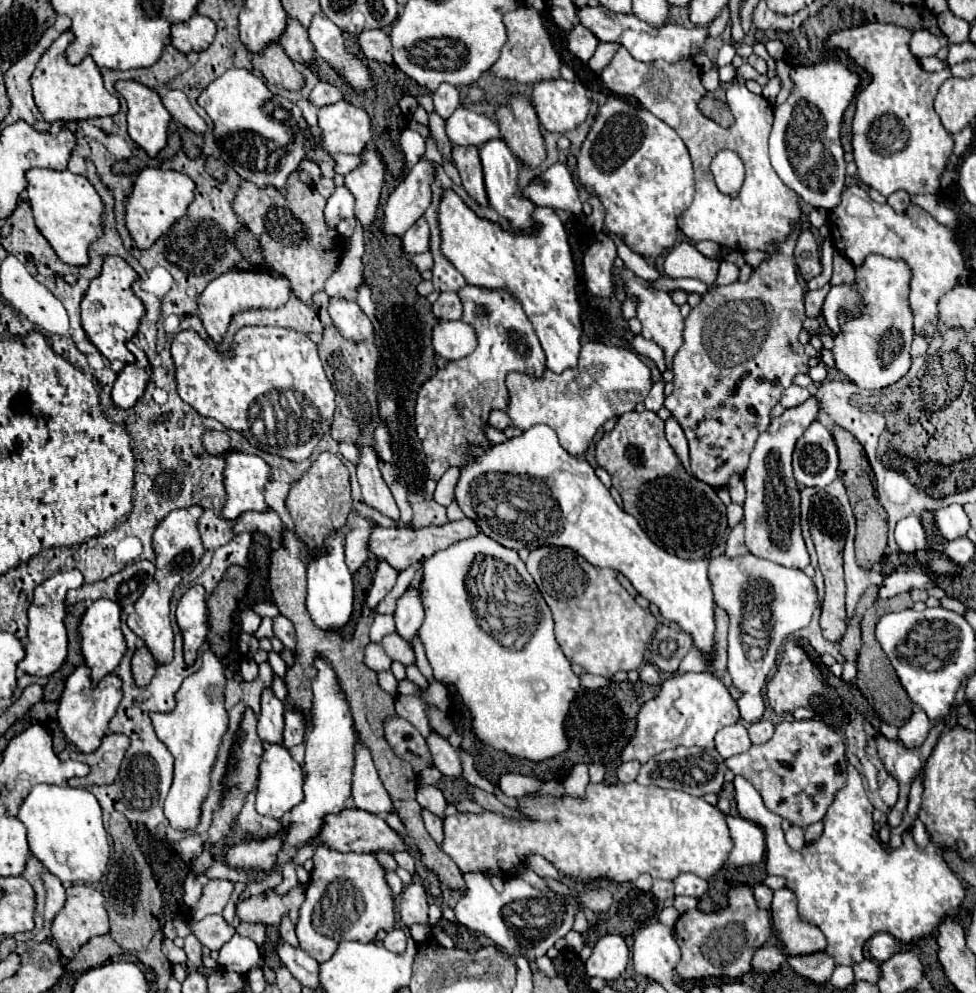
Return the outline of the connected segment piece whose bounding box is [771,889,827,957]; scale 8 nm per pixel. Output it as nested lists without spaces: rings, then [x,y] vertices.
[[[779,889],[773,893],[771,919],[775,937],[785,947],[785,955],[809,955],[825,951],[825,935],[811,923],[803,921],[797,913],[797,897],[789,889]]]

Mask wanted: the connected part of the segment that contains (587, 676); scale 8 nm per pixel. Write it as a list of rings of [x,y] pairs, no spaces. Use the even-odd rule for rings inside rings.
[[[583,673],[581,675],[581,685],[587,689],[599,689],[599,687],[607,687],[611,681],[599,675],[591,675],[591,673]]]

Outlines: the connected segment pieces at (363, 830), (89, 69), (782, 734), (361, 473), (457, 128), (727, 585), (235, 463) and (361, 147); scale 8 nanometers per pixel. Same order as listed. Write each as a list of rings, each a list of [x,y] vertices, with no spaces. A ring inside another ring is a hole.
[[[345,809],[341,811],[341,815],[337,815],[337,819],[329,819],[329,823],[325,823],[325,831],[321,831],[321,839],[313,839],[313,843],[333,847],[337,851],[369,851],[369,853],[409,851],[409,845],[403,841],[403,837],[397,831],[393,831],[379,815],[357,809]]]
[[[65,31],[51,47],[45,51],[45,55],[39,59],[33,75],[33,97],[39,107],[39,113],[43,121],[55,123],[55,121],[87,121],[95,117],[109,117],[119,111],[119,99],[103,87],[103,79],[99,73],[99,67],[91,57],[85,57],[79,65],[71,65],[65,59],[65,49],[75,39],[71,31]]]
[[[813,719],[783,721],[775,727],[775,735],[767,743],[753,745],[749,751],[733,755],[725,763],[735,775],[745,777],[761,793],[765,805],[773,813],[799,827],[821,821],[837,791],[847,783],[847,761],[841,735]]]
[[[361,447],[359,449],[361,455],[361,463],[357,465],[357,479],[361,485],[361,493],[363,493],[363,501],[377,509],[381,515],[399,521],[399,509],[395,505],[395,499],[391,495],[391,489],[387,487],[387,483],[381,477],[379,471],[379,457],[371,447]]]
[[[459,107],[449,119],[447,119],[447,137],[451,143],[461,147],[477,147],[481,149],[483,143],[501,139],[497,123],[487,119],[481,113],[475,113],[467,107]]]
[[[751,553],[741,557],[719,555],[715,559],[709,559],[709,579],[713,585],[717,605],[729,617],[727,671],[733,679],[733,685],[743,693],[743,697],[737,701],[737,707],[745,723],[755,723],[763,715],[761,687],[765,685],[767,675],[775,665],[777,653],[785,637],[811,623],[813,611],[819,601],[817,589],[813,579],[807,577],[801,569],[787,569],[773,561],[759,559]],[[767,647],[769,665],[765,665]]]
[[[231,451],[225,457],[227,503],[223,519],[237,519],[245,511],[267,511],[265,485],[271,481],[271,465],[257,455]]]
[[[343,99],[319,109],[319,127],[323,129],[323,143],[329,153],[359,155],[371,145],[371,117],[365,109]]]

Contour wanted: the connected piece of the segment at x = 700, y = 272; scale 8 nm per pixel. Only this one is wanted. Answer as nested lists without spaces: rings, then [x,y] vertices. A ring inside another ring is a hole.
[[[679,243],[675,245],[665,261],[663,261],[663,275],[677,279],[677,277],[695,277],[701,279],[707,285],[715,283],[717,277],[717,263],[707,257],[703,257],[695,245],[691,243]]]

